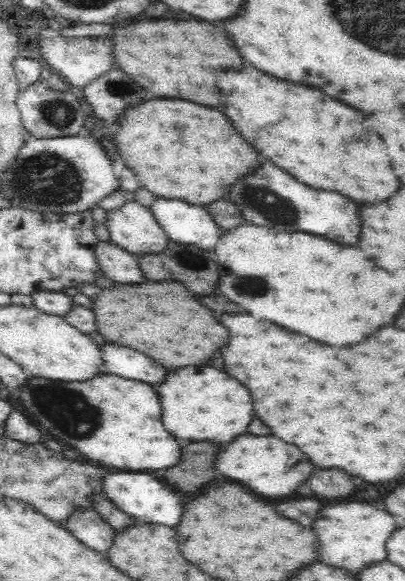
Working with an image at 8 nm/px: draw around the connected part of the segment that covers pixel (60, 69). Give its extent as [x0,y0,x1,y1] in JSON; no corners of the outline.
[36,37,114,87]

